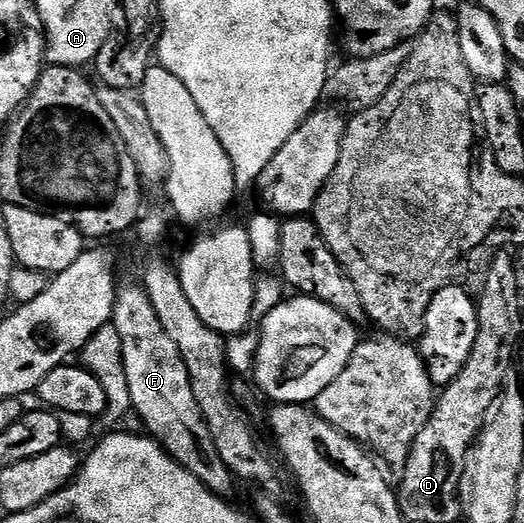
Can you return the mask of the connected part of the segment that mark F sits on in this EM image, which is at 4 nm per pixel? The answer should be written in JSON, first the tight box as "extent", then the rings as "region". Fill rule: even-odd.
{"extent":[112,284,236,498],"region":[[[134,284],[127,288],[126,285],[119,287],[112,321],[116,334],[120,334],[121,375],[133,415],[142,419],[143,426],[147,428],[143,429],[176,463],[184,466],[188,474],[200,478],[208,491],[223,498],[233,497],[236,478],[228,466],[224,466],[224,458],[220,458],[220,450],[216,450],[216,442],[212,442],[204,414],[200,414],[200,406],[196,406],[188,366],[184,366],[184,358],[180,350],[176,350],[176,342],[172,342],[164,326],[160,326],[160,318],[156,318],[156,310],[152,310],[145,288]]]}

